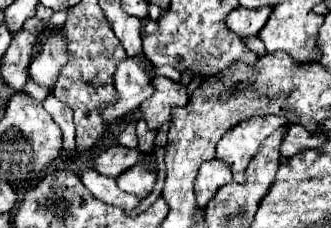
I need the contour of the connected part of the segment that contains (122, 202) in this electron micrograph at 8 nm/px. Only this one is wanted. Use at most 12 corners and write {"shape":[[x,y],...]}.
{"shape":[[86,170],[82,182],[98,200],[124,210],[140,204],[122,192],[114,178]]}

